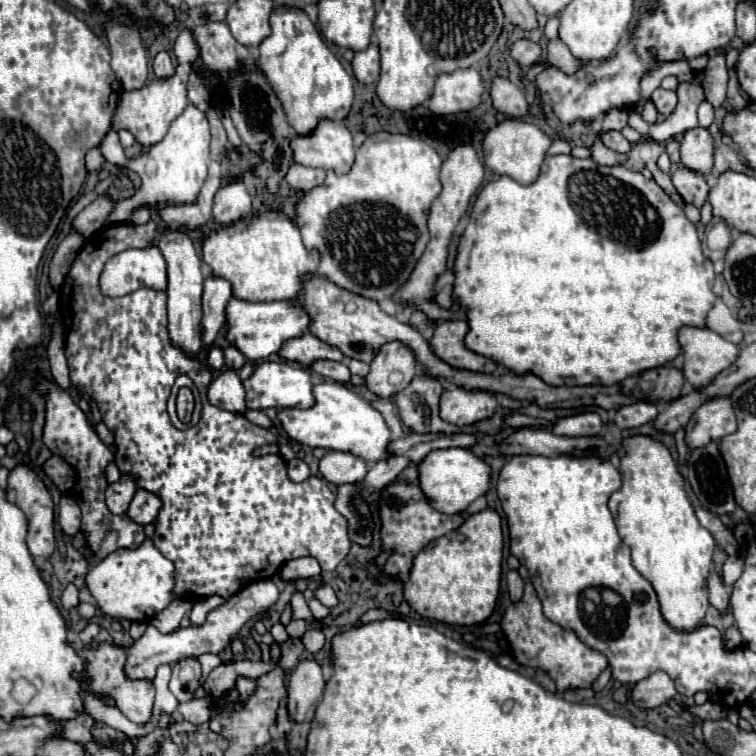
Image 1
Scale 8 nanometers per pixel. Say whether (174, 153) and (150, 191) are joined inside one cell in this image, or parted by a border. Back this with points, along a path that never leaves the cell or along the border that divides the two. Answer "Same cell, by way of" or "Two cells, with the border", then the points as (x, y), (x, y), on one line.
Same cell, by way of (166, 180)

